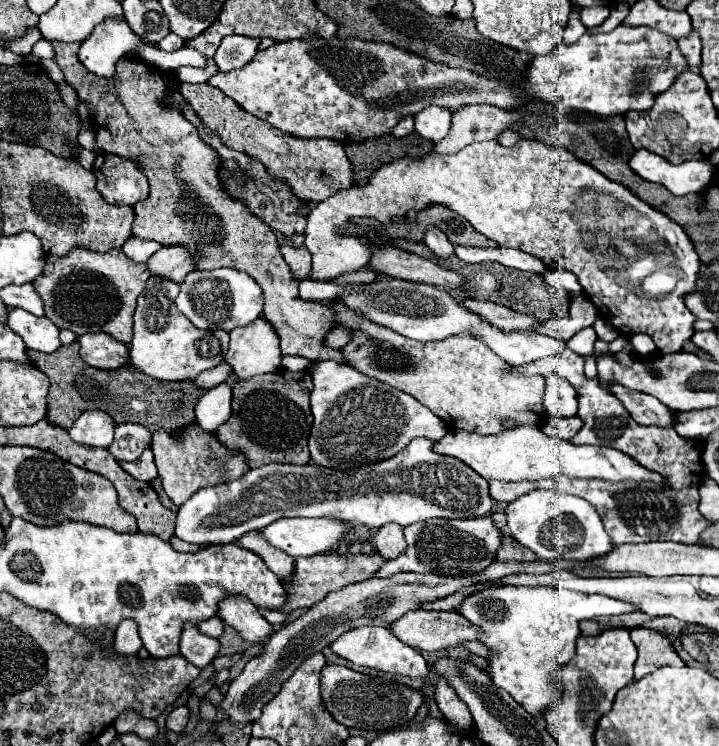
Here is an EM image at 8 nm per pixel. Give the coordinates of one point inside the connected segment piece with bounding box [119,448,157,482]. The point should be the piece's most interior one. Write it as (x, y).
(143, 468)

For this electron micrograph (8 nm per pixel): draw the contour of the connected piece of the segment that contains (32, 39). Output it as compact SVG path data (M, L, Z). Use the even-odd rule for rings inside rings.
M31 28L23 38L19 38L17 42L11 42L11 44L9 44L9 50L13 50L13 52L19 54L19 56L27 56L39 38L41 38L39 30L37 30L37 28Z

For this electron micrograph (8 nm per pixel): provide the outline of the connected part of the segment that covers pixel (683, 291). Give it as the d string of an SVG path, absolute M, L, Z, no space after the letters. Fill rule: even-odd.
M495 140L473 142L461 148L457 154L441 154L431 150L421 158L399 158L377 168L365 186L339 190L331 198L319 202L309 214L305 234L305 248L311 252L313 258L313 280L327 282L335 276L367 266L371 258L371 246L359 236L343 232L351 218L371 216L377 218L381 224L389 224L405 218L409 210L421 212L435 204L451 208L453 212L463 216L479 234L495 240L503 248L517 248L531 256L537 256L549 270L565 268L573 272L583 286L583 292L599 308L601 316L611 322L623 336L631 338L639 332L649 334L661 354L671 354L683 350L683 344L695 334L693 324L697 318L685 306L685 296L689 296L697 288L695 280L699 278L701 262L695 254L693 242L687 238L683 228L679 228L663 212L651 208L643 200L637 200L625 186L601 176L601 172L597 172L589 164L577 160L571 152L547 146L537 140L523 140L517 148L505 148ZM619 240L623 252L617 252L615 242ZM653 272L659 274L659 284L643 284L645 274Z

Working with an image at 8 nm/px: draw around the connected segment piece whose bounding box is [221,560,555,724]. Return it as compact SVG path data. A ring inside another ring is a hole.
M493 562L485 568L481 574L473 576L435 576L435 574L395 574L389 578L369 578L359 584L351 584L347 588L335 590L327 594L319 604L313 604L303 616L299 616L295 622L285 624L279 632L275 632L263 646L263 652L259 656L253 656L239 678L235 678L229 686L229 692L221 704L223 712L229 716L231 724L239 722L253 722L261 716L261 708L279 692L283 682L301 666L301 662L317 652L321 652L325 646L329 646L333 640L337 640L343 632L359 626L389 626L393 620L403 616L403 612L421 608L423 602L431 602L443 596L449 596L465 586L477 584L477 582L491 582L499 580L503 576L515 574L515 572L527 572L527 574L543 574L551 572L555 566L551 562Z

